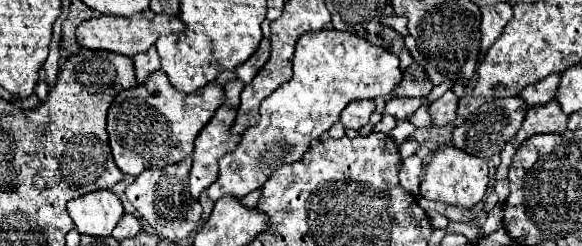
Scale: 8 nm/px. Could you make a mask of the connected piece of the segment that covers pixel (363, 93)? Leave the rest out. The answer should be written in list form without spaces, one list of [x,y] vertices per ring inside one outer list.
[[[319,30],[307,32],[299,38],[293,58],[293,78],[281,84],[269,98],[263,100],[257,128],[249,128],[235,152],[219,160],[219,178],[207,188],[209,198],[215,202],[223,196],[243,198],[263,186],[269,174],[279,166],[303,158],[313,138],[321,138],[337,120],[341,110],[359,98],[383,98],[401,82],[403,72],[399,58],[381,46],[369,44],[351,32]]]

